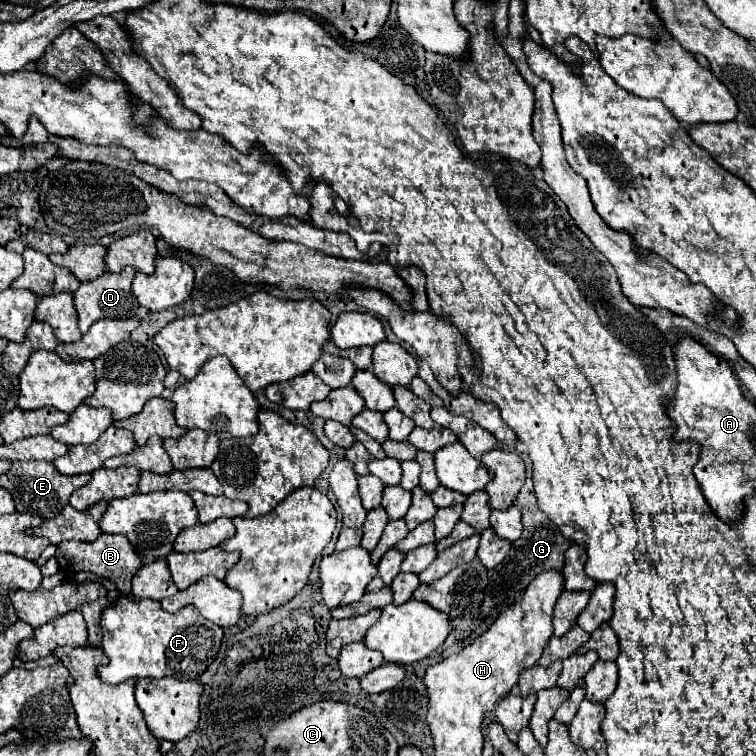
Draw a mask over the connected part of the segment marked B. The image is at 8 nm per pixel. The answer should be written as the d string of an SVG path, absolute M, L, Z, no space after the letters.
M101 534L93 542L61 542L57 546L57 560L61 568L73 570L73 572L93 572L99 578L105 578L117 586L119 594L131 594L131 580L135 572L141 568L141 558L137 556L135 548L131 548L131 542L125 536L111 536Z

